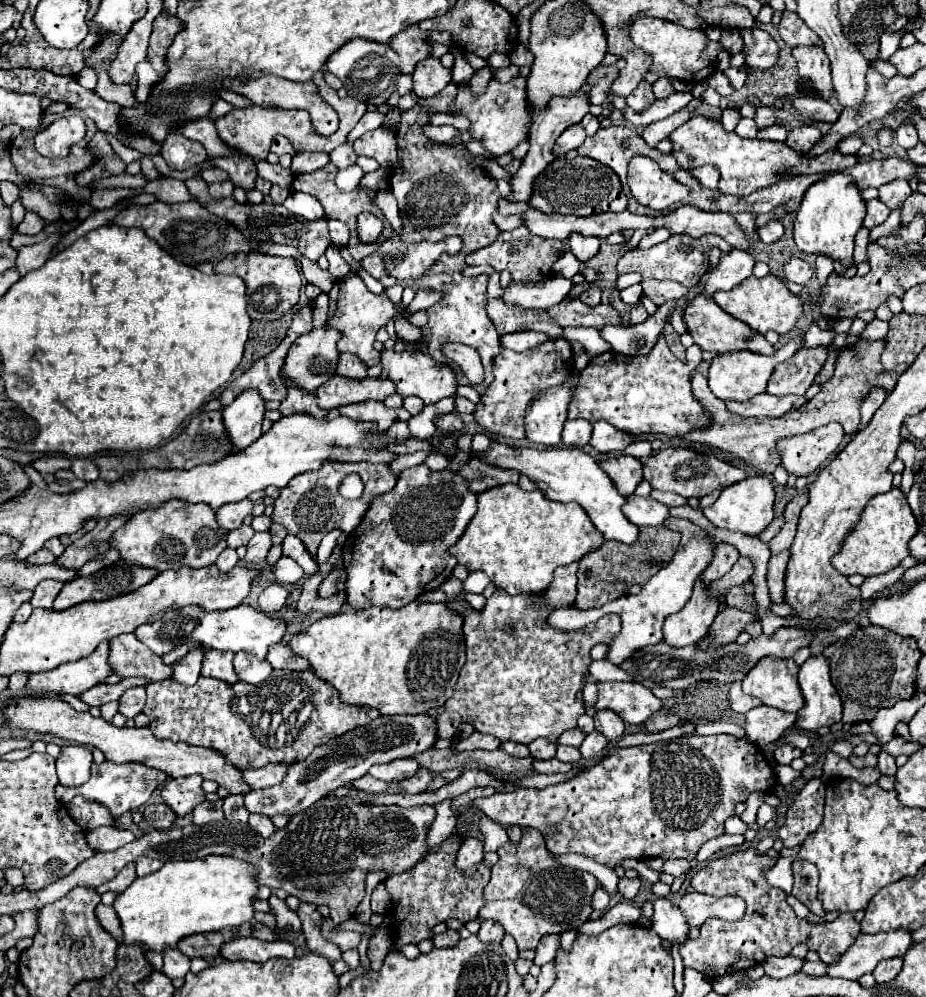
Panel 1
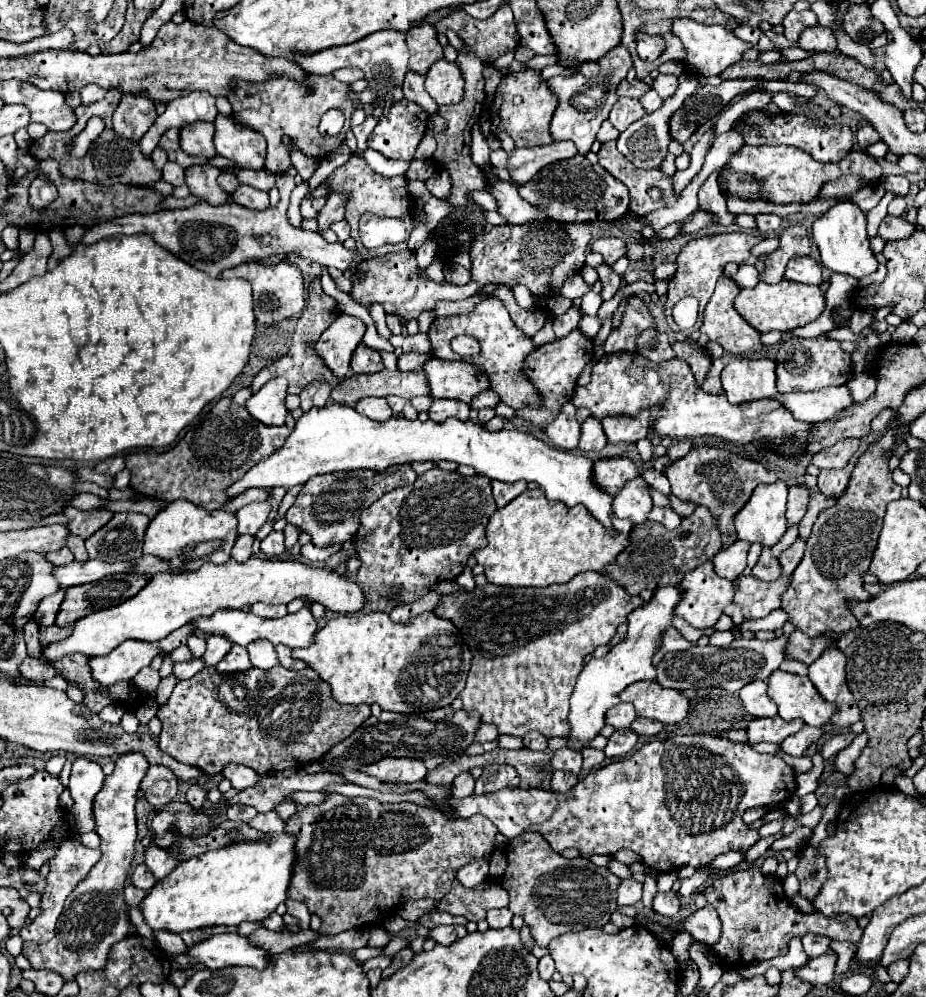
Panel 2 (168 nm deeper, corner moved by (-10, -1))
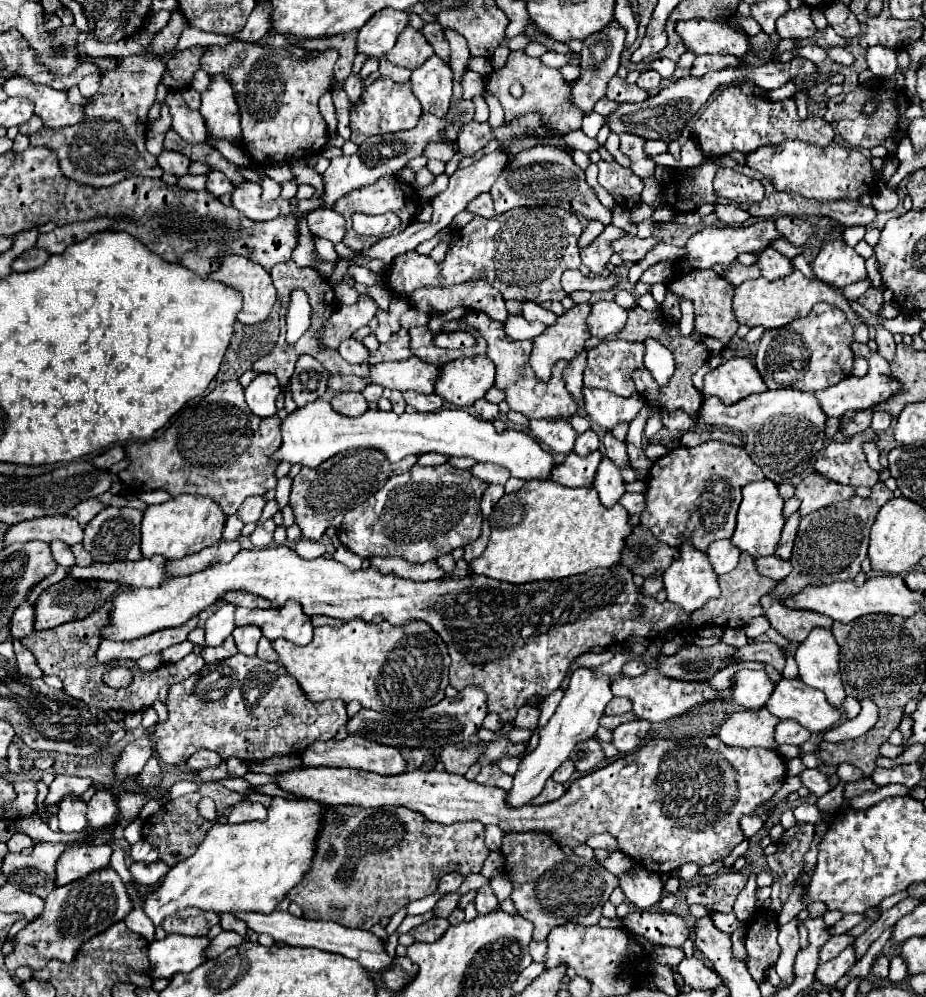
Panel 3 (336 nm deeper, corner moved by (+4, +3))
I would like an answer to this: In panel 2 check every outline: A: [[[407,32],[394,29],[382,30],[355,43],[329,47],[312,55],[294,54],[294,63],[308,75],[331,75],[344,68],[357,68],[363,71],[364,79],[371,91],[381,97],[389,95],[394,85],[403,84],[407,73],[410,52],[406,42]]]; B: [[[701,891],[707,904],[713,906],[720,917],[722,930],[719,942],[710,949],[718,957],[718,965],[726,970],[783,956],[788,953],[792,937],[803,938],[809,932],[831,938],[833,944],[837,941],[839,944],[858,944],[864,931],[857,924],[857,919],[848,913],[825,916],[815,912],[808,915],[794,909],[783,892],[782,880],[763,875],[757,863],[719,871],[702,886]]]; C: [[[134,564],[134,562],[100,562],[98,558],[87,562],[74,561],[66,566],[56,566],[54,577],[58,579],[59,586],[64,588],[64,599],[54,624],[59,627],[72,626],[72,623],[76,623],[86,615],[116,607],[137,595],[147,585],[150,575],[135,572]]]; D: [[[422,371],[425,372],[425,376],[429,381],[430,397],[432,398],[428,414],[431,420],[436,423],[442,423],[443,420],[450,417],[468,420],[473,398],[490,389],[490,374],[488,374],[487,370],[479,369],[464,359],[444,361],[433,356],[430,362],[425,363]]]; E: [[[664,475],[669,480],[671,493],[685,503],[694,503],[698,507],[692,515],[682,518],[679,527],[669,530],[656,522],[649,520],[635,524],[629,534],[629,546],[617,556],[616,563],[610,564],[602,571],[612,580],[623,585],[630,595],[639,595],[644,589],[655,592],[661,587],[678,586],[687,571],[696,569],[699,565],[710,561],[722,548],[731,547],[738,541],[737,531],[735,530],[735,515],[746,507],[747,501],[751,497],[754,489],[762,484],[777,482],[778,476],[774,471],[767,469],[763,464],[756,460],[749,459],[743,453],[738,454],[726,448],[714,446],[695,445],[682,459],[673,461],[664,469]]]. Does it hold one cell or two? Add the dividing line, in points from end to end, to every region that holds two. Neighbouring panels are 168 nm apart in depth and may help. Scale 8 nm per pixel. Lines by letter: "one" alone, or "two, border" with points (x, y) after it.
A: one
B: one
C: two, border (135, 572), (109, 574), (97, 581), (75, 584), (64, 588)
D: two, border (432, 398), (456, 398), (469, 404)
E: two, border (698, 506), (704, 506), (715, 520), (719, 533), (719, 542), (722, 547)

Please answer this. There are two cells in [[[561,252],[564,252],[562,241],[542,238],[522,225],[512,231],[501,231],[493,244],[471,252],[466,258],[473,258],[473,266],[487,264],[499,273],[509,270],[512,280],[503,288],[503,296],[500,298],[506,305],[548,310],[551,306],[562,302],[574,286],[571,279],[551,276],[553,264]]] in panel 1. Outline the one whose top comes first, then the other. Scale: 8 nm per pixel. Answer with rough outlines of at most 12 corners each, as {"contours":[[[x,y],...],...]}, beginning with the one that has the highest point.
{"contours":[[[522,225],[501,231],[493,244],[471,252],[512,280],[551,276],[562,241]],[[559,276],[521,283],[511,280],[500,300],[548,310],[562,302],[573,281]]]}

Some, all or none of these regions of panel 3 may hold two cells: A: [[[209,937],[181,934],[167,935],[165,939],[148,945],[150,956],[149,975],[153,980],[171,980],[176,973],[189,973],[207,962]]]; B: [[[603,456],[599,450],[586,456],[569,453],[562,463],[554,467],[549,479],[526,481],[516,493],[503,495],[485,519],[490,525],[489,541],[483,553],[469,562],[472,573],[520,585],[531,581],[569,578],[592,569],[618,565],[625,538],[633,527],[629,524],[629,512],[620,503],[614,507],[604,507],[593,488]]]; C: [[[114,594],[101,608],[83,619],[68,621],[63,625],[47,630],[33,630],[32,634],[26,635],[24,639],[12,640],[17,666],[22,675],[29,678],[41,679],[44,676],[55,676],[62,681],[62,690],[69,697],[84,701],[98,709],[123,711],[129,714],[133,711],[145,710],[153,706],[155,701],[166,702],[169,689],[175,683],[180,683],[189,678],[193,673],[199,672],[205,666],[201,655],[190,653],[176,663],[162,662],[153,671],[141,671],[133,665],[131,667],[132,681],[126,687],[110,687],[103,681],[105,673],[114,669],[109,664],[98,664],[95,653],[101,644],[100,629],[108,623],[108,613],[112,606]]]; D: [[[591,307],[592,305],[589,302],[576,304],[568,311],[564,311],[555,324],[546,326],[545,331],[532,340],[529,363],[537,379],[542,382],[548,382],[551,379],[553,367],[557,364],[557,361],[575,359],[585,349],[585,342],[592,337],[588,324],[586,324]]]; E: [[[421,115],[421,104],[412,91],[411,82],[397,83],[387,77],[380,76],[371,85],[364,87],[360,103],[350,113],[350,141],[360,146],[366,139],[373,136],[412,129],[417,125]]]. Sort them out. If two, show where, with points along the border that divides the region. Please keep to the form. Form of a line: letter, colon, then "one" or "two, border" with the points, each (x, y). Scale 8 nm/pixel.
A: one
B: two, border (549, 478), (569, 487), (592, 488)
C: two, border (21, 640), (20, 642), (33, 655), (36, 665), (44, 675)
D: one
E: one

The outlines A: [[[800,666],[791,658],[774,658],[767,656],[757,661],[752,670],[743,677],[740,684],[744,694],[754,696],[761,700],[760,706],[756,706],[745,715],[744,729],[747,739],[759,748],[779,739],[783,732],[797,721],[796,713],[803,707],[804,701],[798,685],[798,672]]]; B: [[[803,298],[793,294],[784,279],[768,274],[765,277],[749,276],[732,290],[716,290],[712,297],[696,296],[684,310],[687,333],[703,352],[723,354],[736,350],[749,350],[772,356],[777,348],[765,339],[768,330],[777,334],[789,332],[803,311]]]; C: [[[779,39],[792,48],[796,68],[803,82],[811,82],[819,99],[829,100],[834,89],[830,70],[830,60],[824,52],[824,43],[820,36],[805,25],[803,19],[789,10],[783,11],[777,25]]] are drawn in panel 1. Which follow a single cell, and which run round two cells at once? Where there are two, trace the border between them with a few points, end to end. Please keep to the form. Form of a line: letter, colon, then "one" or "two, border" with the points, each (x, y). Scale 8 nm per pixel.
A: two, border (761, 703), (778, 707), (795, 713)
B: two, border (712, 296), (712, 299), (721, 308), (764, 335)
C: two, border (823, 47), (797, 45), (792, 48)

